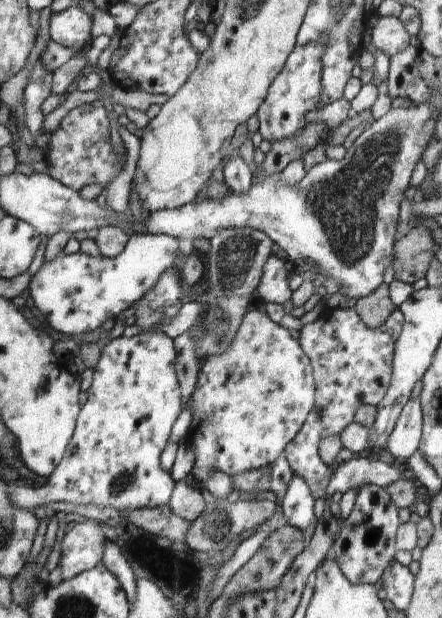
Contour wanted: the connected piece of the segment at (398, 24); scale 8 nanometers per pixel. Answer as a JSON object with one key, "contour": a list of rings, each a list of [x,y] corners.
{"contour":[[[380,17],[373,29],[373,44],[377,51],[381,51],[391,58],[395,54],[401,54],[410,44],[411,36],[405,30],[405,24],[394,17]]]}

